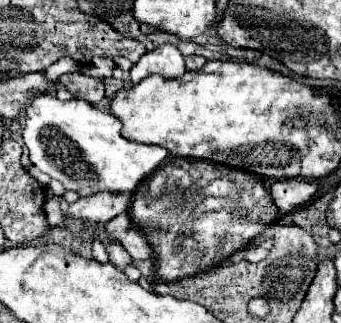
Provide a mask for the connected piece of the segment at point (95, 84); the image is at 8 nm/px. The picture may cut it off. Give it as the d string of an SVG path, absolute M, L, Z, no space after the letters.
M70 72L60 78L60 82L74 94L78 100L86 100L90 104L98 104L104 98L104 84L98 78L84 76L80 72Z

